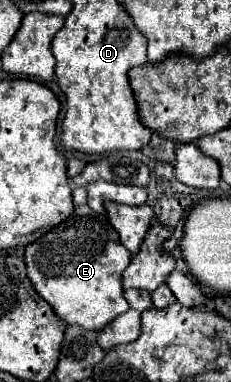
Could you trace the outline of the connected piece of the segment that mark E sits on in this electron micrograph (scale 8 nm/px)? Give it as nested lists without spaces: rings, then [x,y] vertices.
[[[88,205],[74,207],[74,213],[66,221],[50,229],[38,241],[30,243],[26,247],[24,259],[34,289],[44,301],[52,305],[52,309],[64,323],[80,325],[90,331],[100,331],[102,327],[106,327],[106,323],[128,311],[128,303],[124,299],[124,289],[122,289],[122,273],[130,265],[132,253],[120,243],[120,237],[116,229],[110,225],[108,217],[94,213]]]

